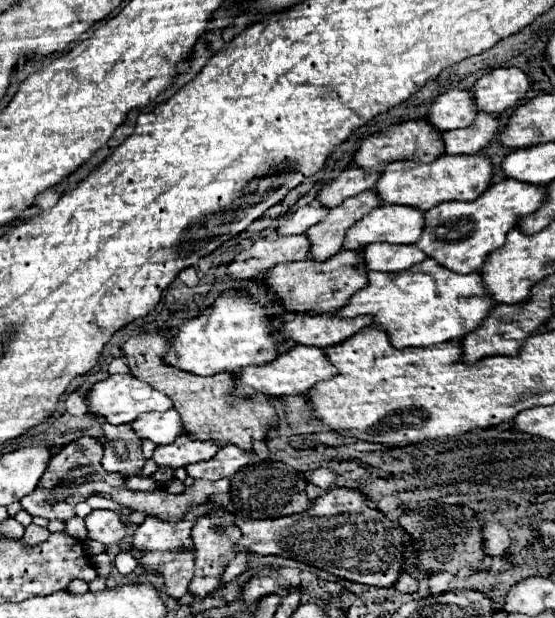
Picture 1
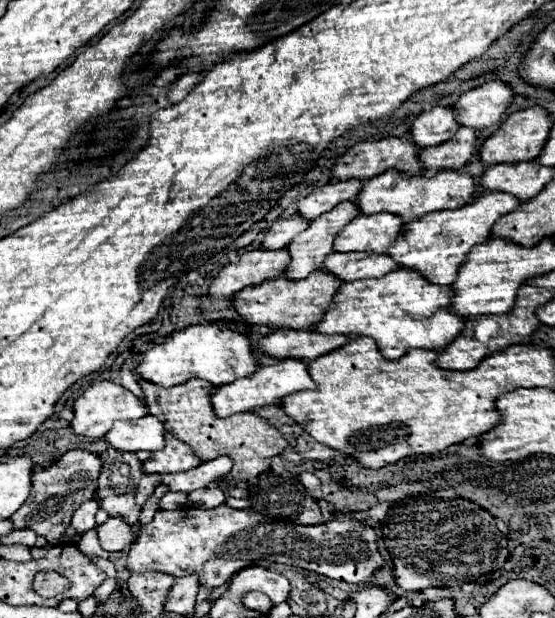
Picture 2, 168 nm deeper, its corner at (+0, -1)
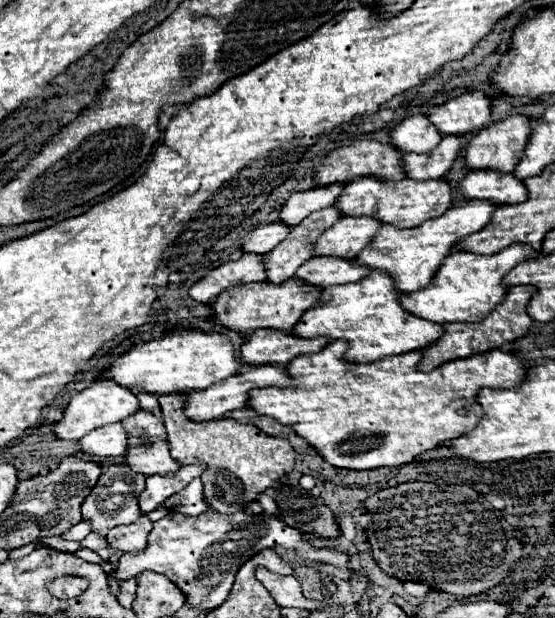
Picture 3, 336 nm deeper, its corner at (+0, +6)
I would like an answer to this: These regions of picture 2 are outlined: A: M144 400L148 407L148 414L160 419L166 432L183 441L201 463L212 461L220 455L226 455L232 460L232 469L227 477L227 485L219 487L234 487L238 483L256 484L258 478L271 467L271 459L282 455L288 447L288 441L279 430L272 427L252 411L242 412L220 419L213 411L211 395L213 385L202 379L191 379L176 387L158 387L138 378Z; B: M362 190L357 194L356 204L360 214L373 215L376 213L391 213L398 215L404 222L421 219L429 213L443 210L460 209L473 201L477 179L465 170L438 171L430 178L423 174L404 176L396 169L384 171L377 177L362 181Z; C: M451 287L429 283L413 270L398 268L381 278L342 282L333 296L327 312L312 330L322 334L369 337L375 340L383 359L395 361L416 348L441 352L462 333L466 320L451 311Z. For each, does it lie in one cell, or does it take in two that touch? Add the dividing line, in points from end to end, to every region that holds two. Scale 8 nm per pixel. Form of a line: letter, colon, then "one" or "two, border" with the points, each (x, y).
A: one
B: one
C: one

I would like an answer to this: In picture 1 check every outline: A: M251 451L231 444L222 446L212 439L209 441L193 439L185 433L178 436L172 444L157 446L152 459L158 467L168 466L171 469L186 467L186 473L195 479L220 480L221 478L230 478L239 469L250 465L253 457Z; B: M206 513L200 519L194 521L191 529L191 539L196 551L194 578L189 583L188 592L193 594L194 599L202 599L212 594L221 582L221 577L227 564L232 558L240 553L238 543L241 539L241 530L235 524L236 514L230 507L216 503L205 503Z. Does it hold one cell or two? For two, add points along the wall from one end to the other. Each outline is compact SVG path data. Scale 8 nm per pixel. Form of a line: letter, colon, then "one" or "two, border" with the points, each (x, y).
A: two, border (222, 446), (208, 459), (191, 462), (185, 466)
B: one

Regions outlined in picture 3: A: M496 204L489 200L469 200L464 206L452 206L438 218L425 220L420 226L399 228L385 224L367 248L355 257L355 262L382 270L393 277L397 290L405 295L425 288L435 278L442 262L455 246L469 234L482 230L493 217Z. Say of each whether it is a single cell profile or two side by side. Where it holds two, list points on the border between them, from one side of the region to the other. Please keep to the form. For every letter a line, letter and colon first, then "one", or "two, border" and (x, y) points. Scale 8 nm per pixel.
A: one

